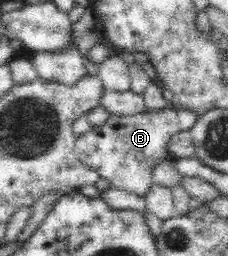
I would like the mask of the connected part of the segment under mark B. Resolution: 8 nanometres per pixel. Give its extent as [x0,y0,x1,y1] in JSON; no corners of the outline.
[75,109,199,200]

